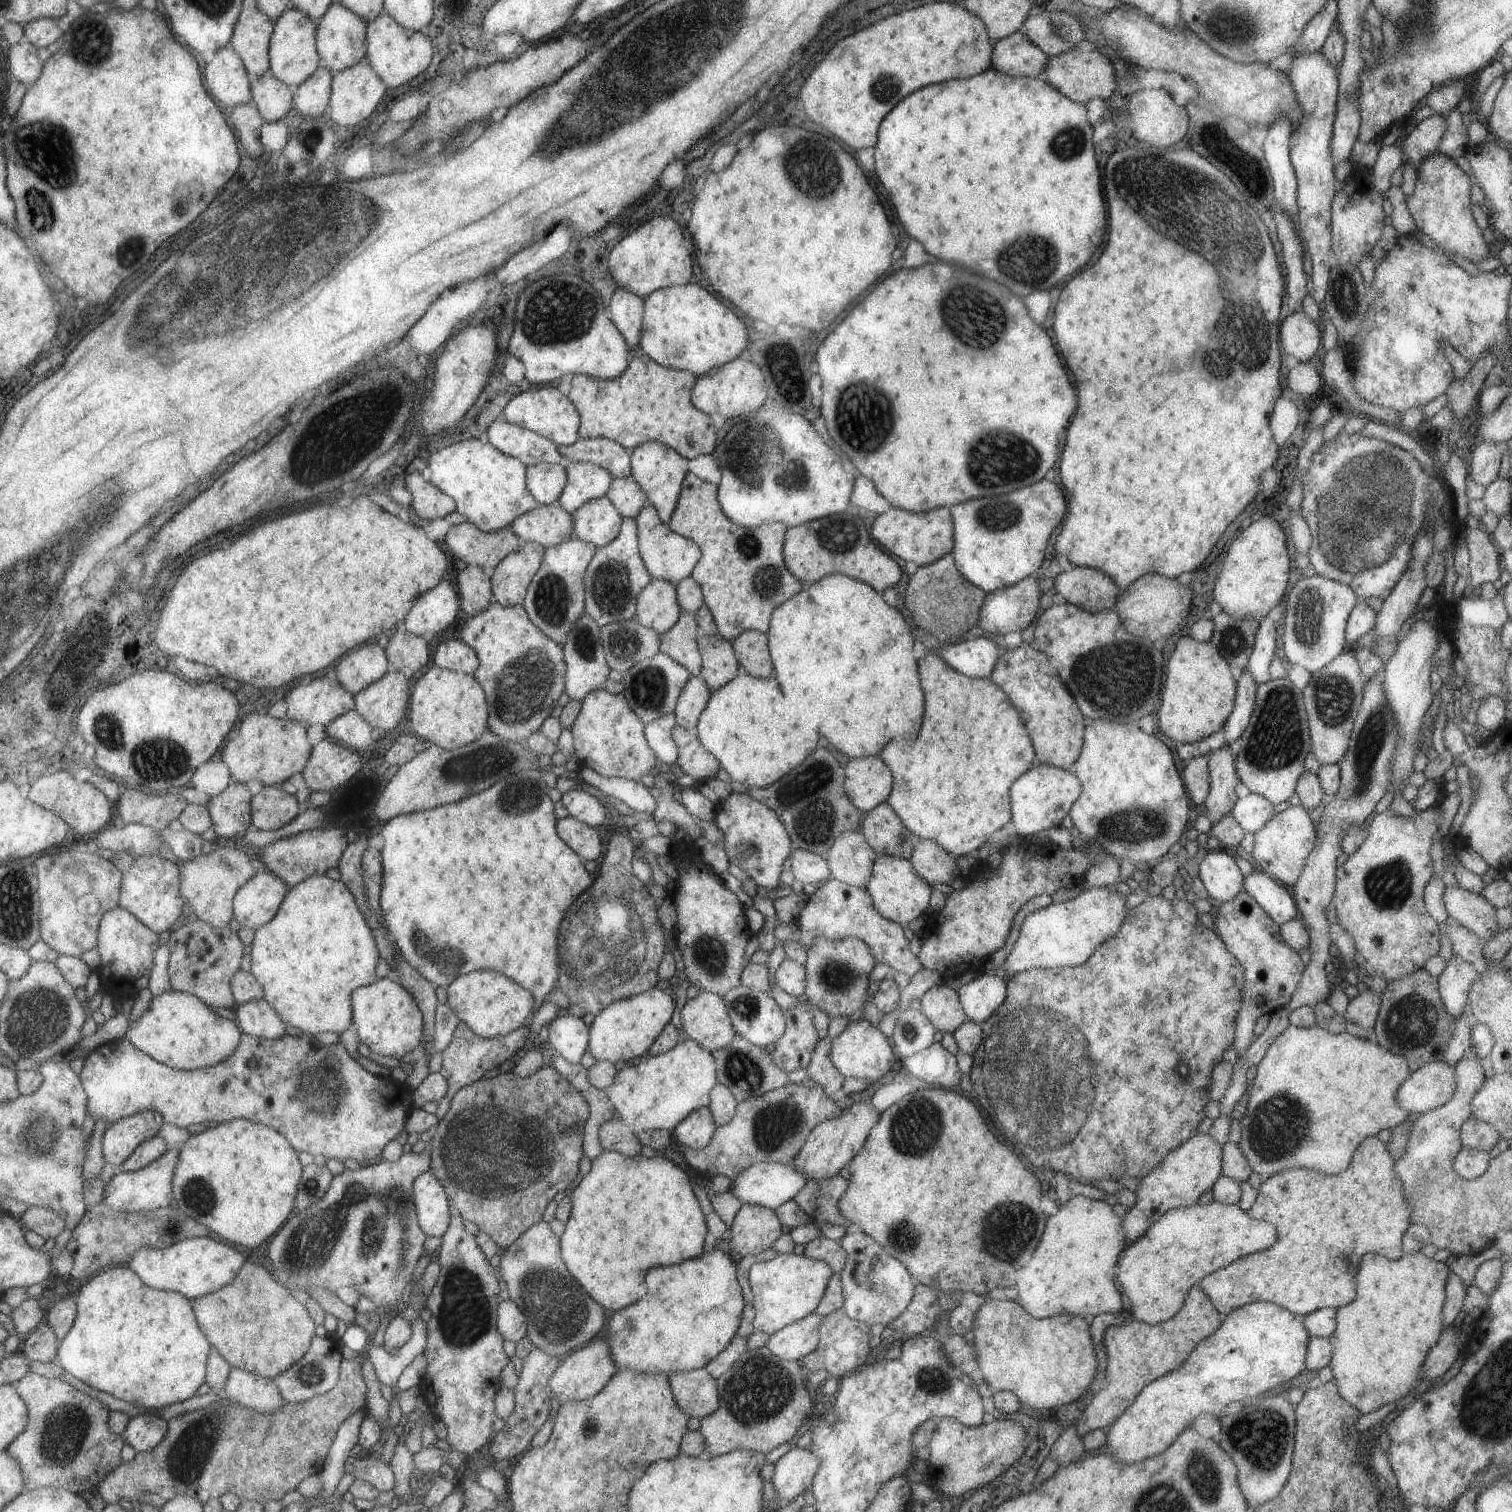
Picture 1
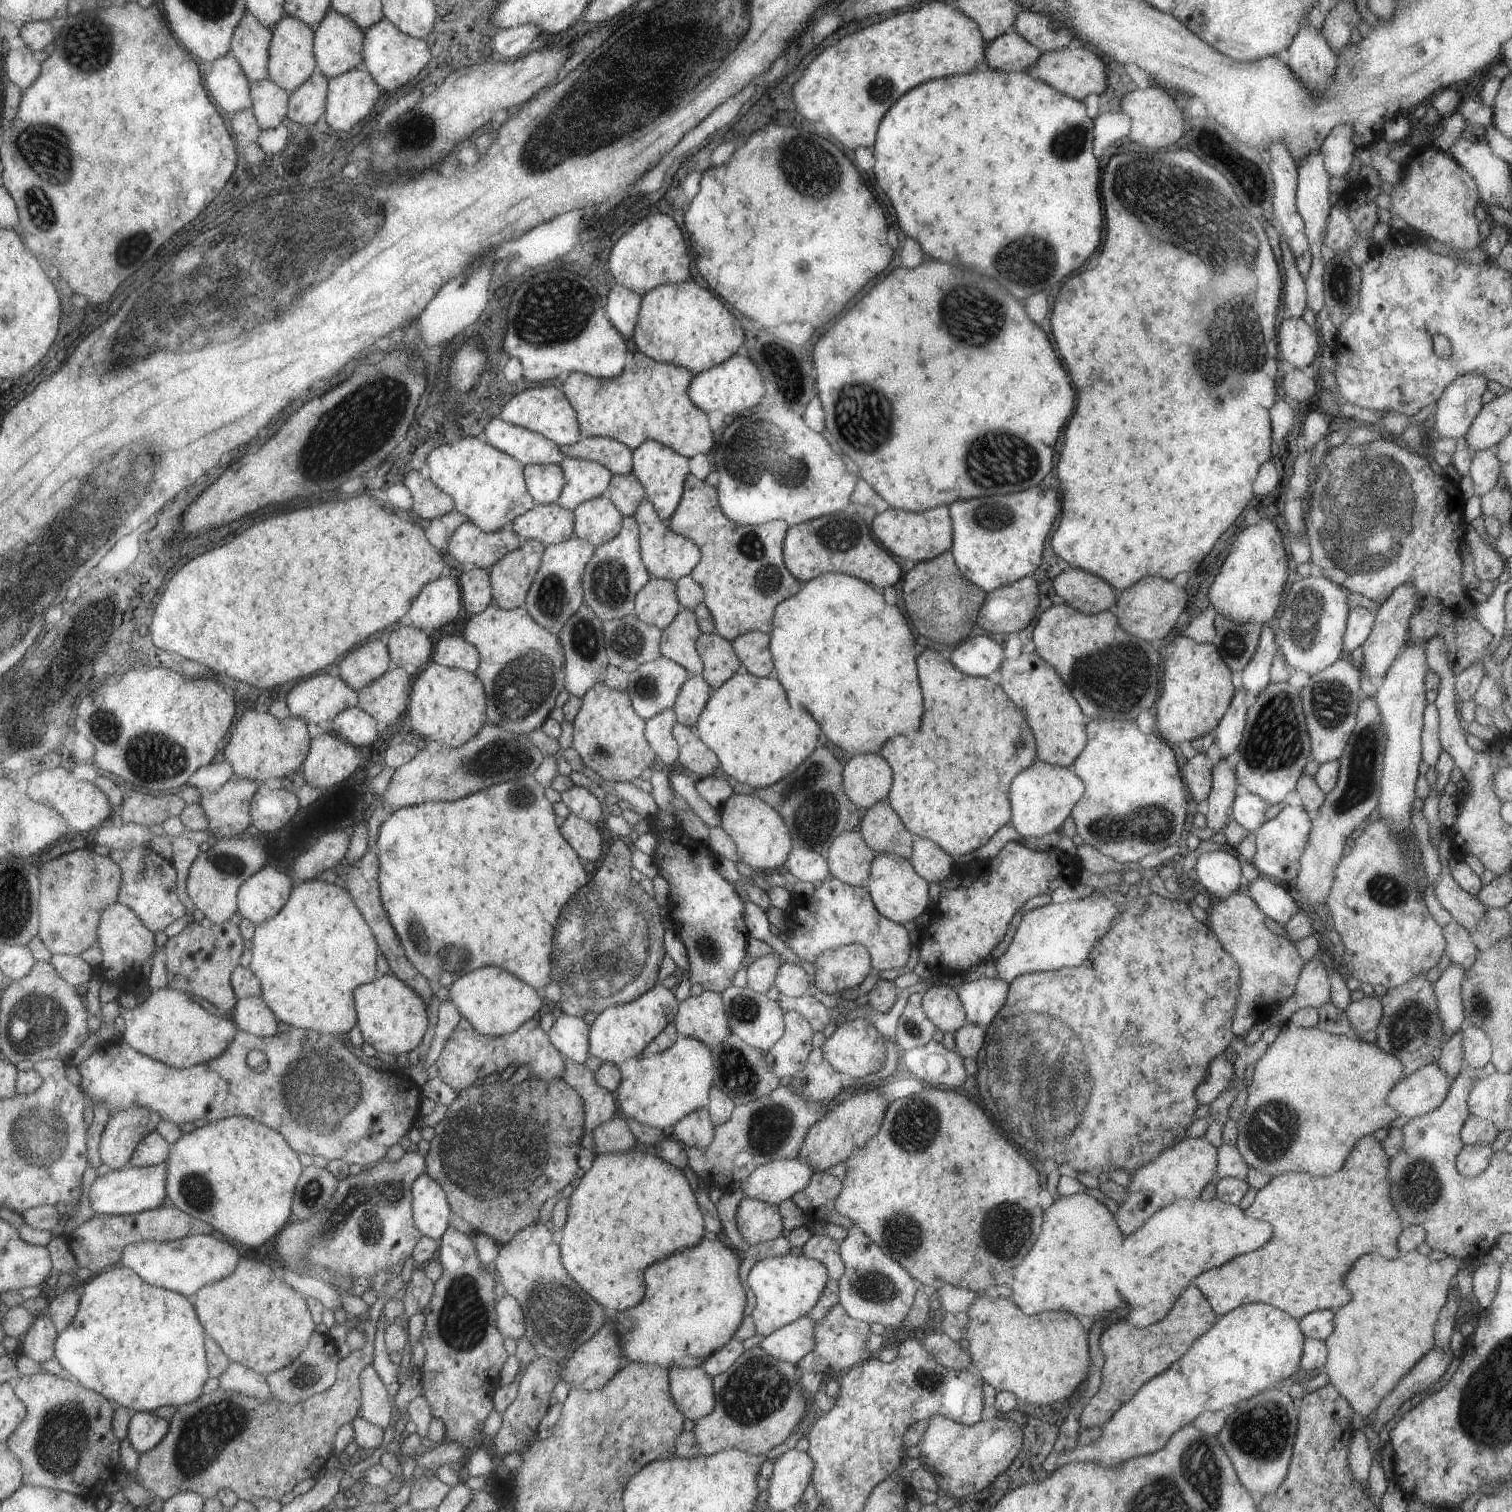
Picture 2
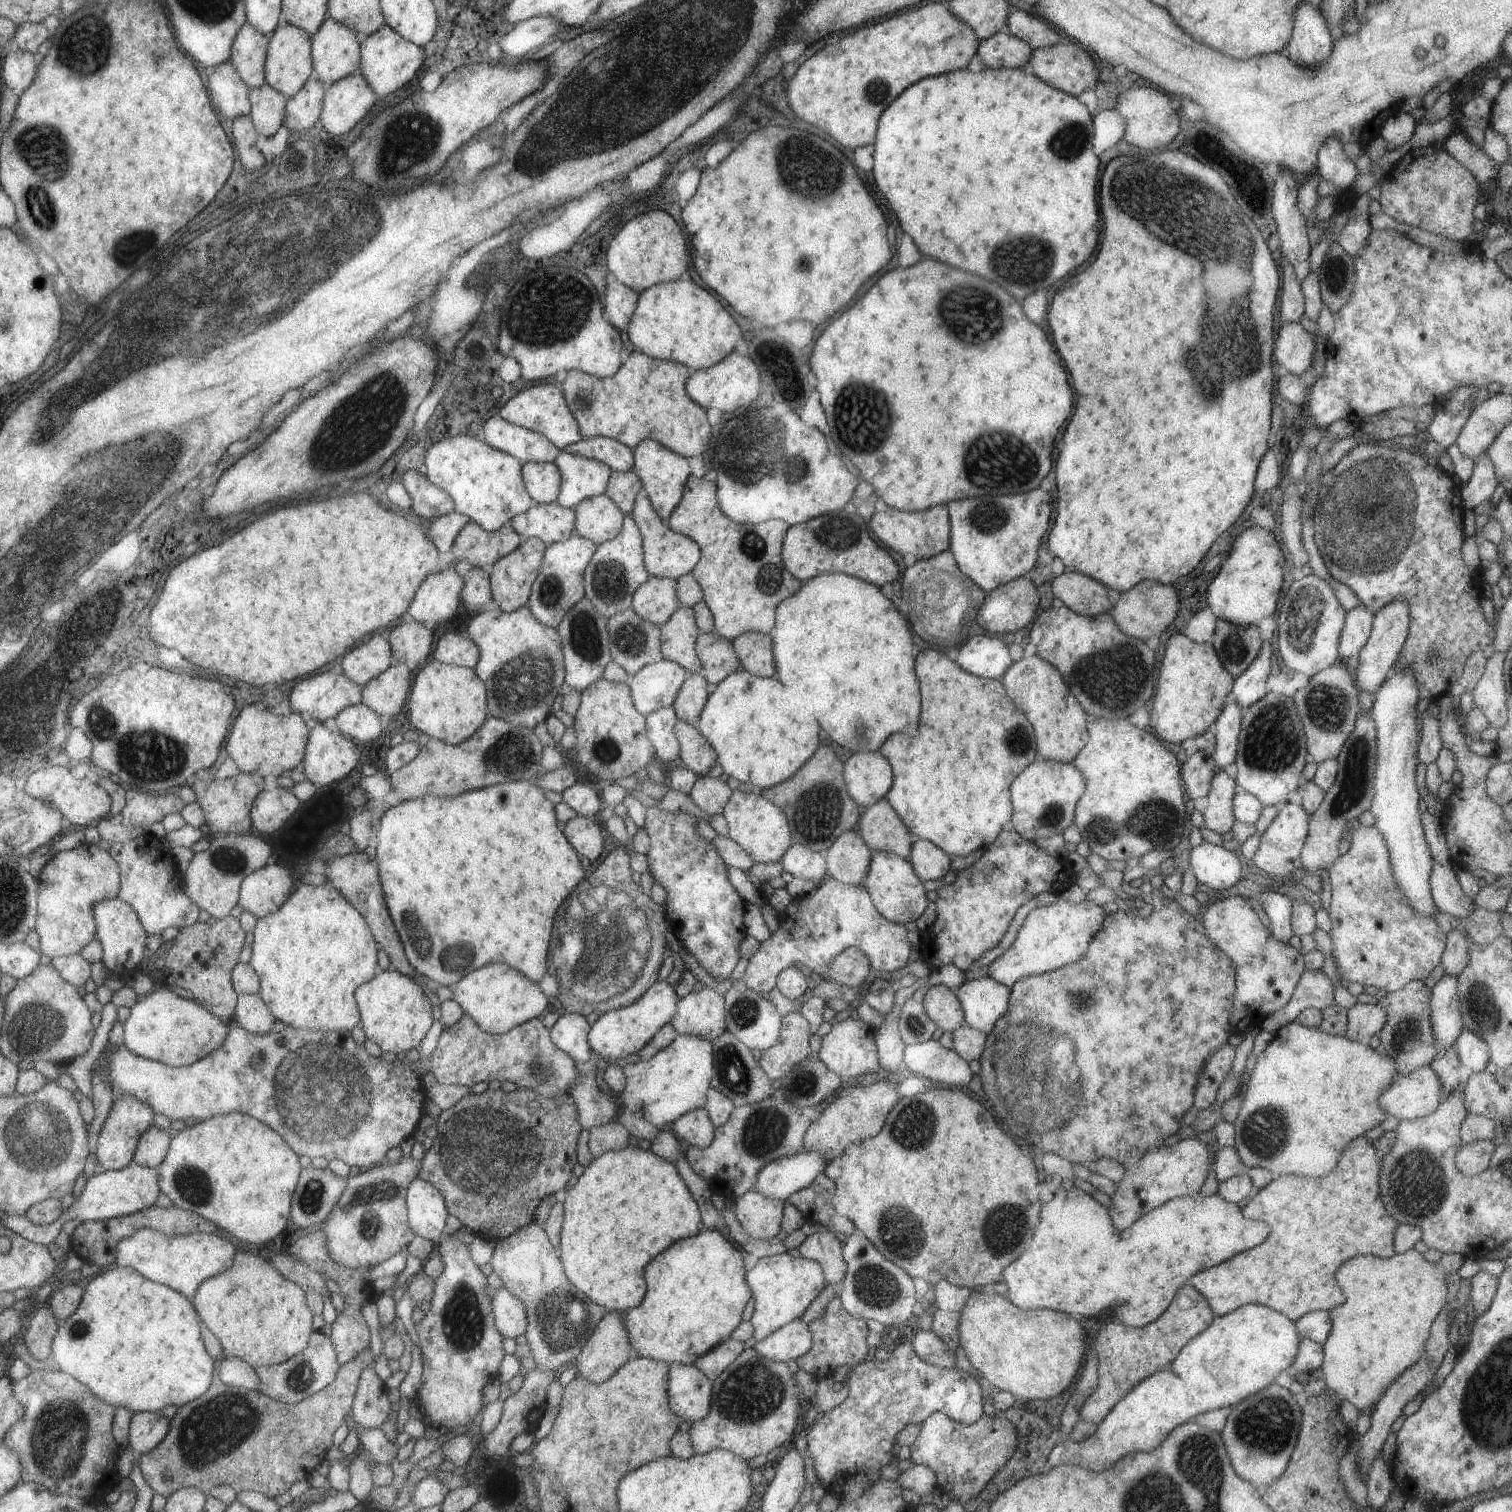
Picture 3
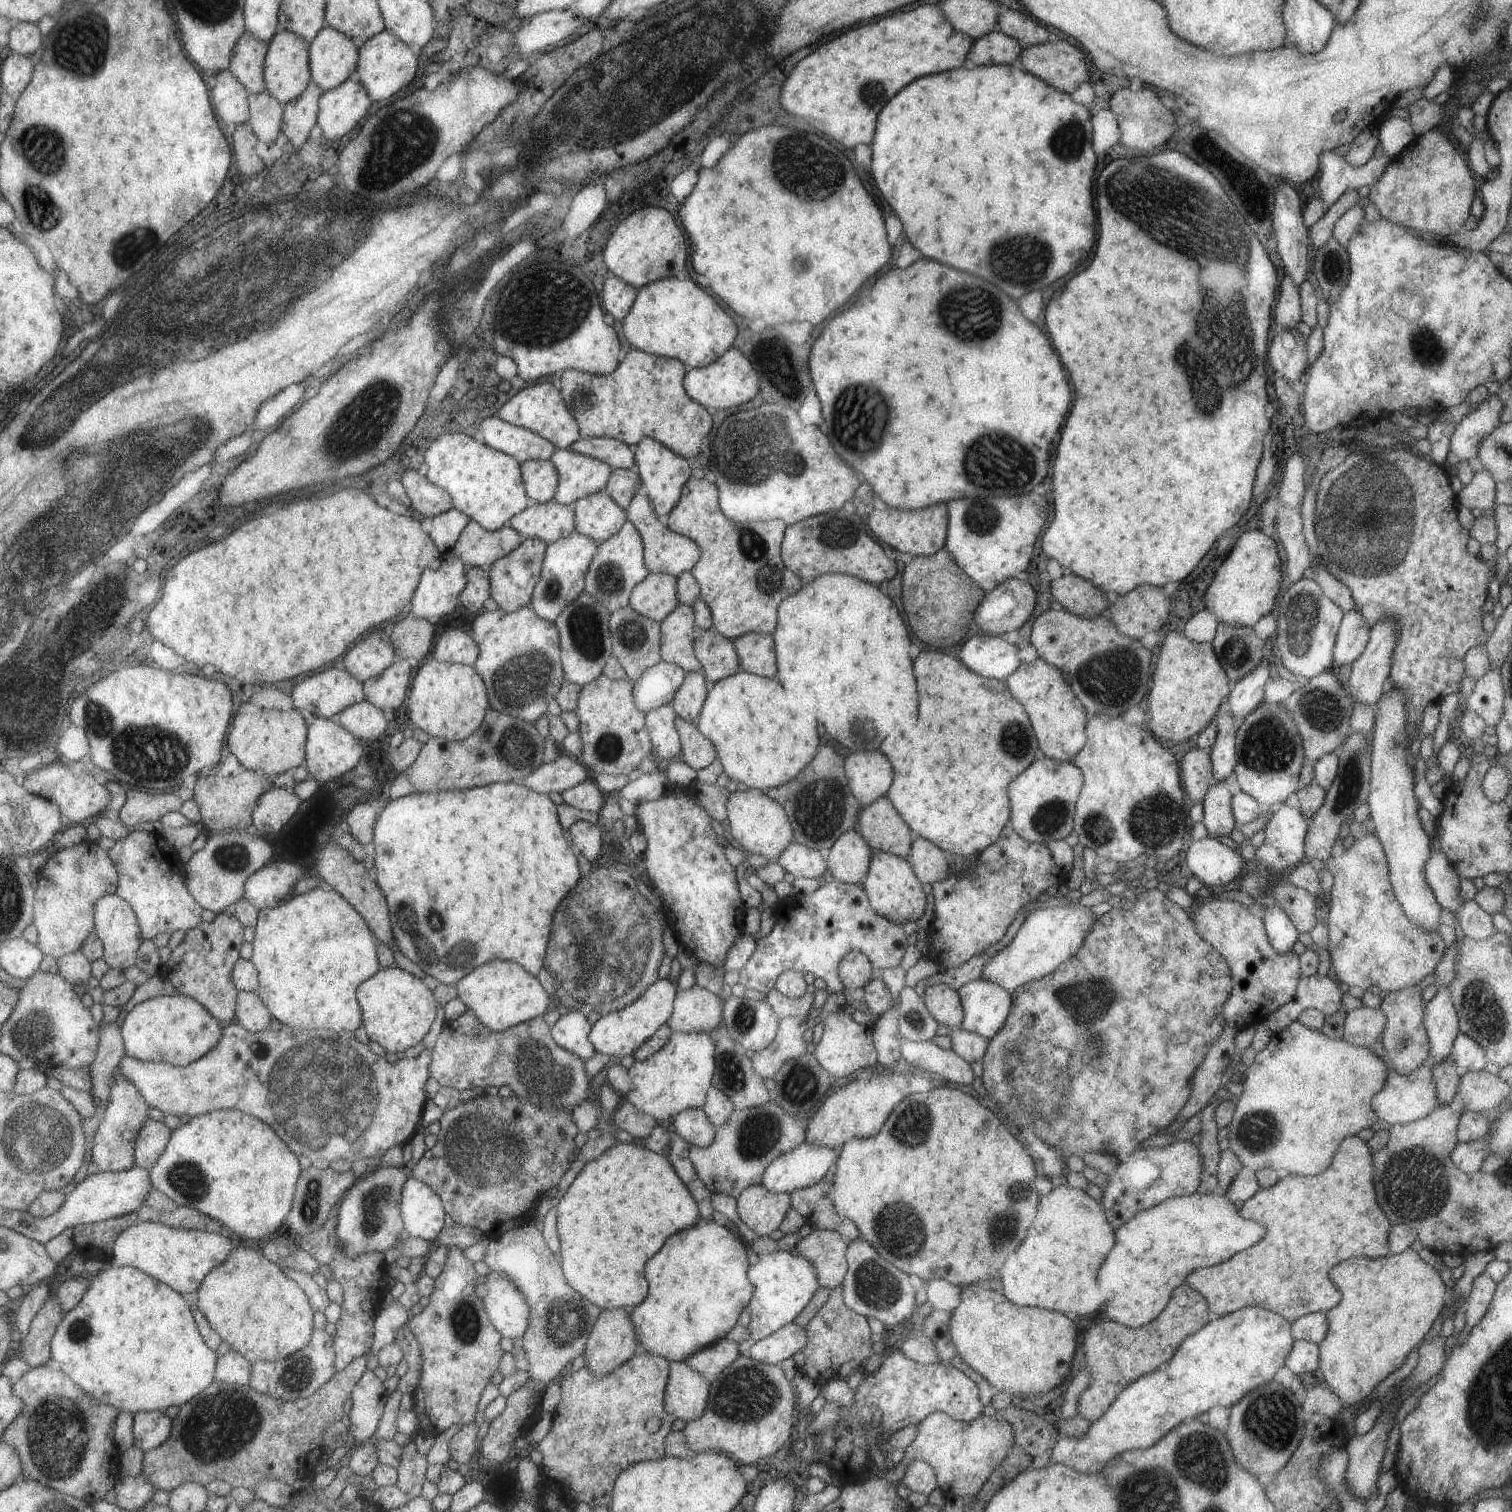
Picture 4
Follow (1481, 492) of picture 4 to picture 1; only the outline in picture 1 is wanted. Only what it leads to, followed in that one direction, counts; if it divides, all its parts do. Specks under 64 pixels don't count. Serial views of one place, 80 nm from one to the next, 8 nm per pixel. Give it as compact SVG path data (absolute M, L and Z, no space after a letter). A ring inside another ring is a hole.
M1479 442L1471 452L1467 475L1475 484L1483 487L1489 486L1495 481L1495 478L1498 478L1501 456L1500 445Z

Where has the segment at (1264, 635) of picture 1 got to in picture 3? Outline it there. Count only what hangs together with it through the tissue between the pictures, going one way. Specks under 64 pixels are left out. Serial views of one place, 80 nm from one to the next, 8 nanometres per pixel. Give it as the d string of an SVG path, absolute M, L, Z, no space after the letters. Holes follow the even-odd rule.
M1263 640L1261 649L1251 665L1232 682L1231 695L1240 708L1249 707L1266 694L1265 683L1270 674L1273 640Z

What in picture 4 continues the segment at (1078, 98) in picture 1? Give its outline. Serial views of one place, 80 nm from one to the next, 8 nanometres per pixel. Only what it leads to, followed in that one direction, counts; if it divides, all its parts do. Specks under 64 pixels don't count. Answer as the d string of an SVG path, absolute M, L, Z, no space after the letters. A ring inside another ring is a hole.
M1053 38L1023 48L1017 65L1048 86L1071 94L1077 84L1089 81L1085 62L1079 48L1065 40Z

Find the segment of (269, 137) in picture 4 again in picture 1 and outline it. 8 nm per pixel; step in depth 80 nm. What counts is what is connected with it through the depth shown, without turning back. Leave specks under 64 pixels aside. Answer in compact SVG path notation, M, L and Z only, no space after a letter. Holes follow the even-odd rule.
M269 70L261 76L248 75L252 103L265 122L276 121L292 108L292 88L278 81Z

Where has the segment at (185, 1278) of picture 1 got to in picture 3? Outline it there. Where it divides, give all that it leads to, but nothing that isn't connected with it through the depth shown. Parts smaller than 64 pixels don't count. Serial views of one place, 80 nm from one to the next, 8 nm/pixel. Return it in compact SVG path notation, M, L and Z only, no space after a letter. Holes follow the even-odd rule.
M148 1229L137 1230L131 1237L122 1239L117 1246L116 1267L130 1267L150 1282L164 1285L191 1299L196 1289L210 1277L227 1271L232 1266L236 1248L226 1238L215 1233L192 1233L167 1237Z

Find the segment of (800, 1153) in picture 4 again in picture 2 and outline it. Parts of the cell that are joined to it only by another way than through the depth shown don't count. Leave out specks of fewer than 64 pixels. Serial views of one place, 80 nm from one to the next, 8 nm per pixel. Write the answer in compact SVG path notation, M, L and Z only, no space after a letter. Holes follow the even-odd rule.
M798 1157L795 1159L778 1159L770 1161L769 1163L757 1166L751 1174L749 1180L745 1182L742 1194L755 1198L760 1202L768 1204L779 1205L783 1200L791 1199L793 1194L800 1192L809 1183L813 1174L813 1168L809 1166L809 1162L800 1160Z

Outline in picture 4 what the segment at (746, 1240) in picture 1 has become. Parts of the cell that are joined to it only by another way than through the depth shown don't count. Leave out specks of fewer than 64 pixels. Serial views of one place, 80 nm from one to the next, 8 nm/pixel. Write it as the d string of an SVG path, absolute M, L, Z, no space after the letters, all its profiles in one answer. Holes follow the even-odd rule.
M761 1184L747 1186L736 1199L737 1217L757 1236L768 1237L787 1214L789 1195L769 1192Z

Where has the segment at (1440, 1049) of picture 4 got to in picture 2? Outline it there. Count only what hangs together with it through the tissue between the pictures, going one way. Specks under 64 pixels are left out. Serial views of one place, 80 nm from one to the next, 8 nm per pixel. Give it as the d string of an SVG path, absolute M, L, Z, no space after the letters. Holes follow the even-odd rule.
M1450 964L1437 978L1437 982L1433 983L1435 1002L1437 1002L1437 1018L1441 1020L1441 1030L1445 1038L1455 1032L1460 1032L1459 1028L1464 1020L1460 994L1463 978L1465 978L1465 970L1457 964Z

